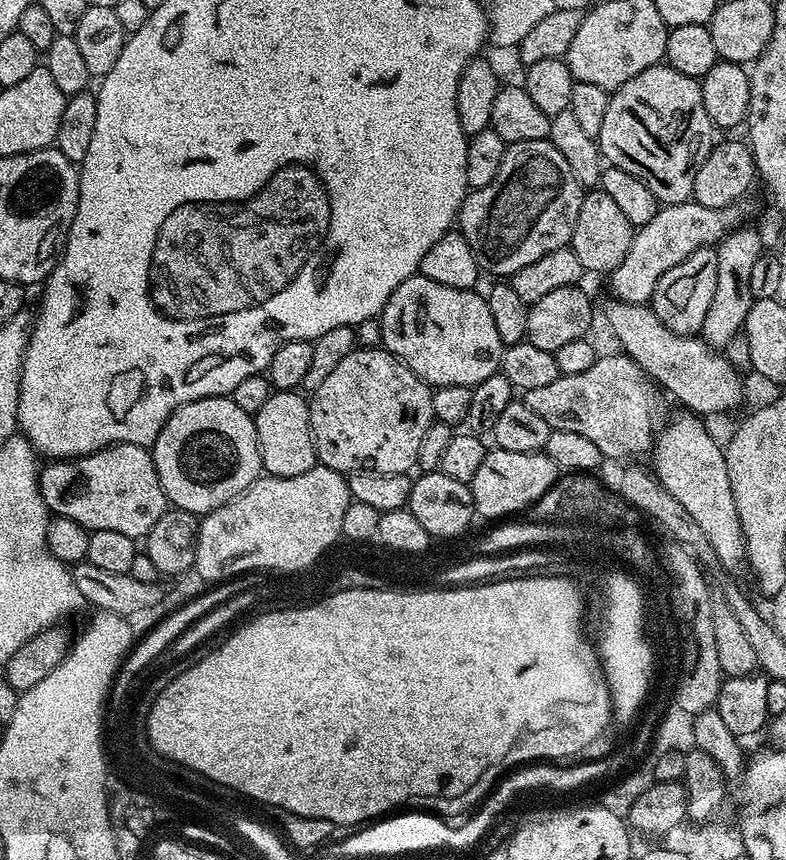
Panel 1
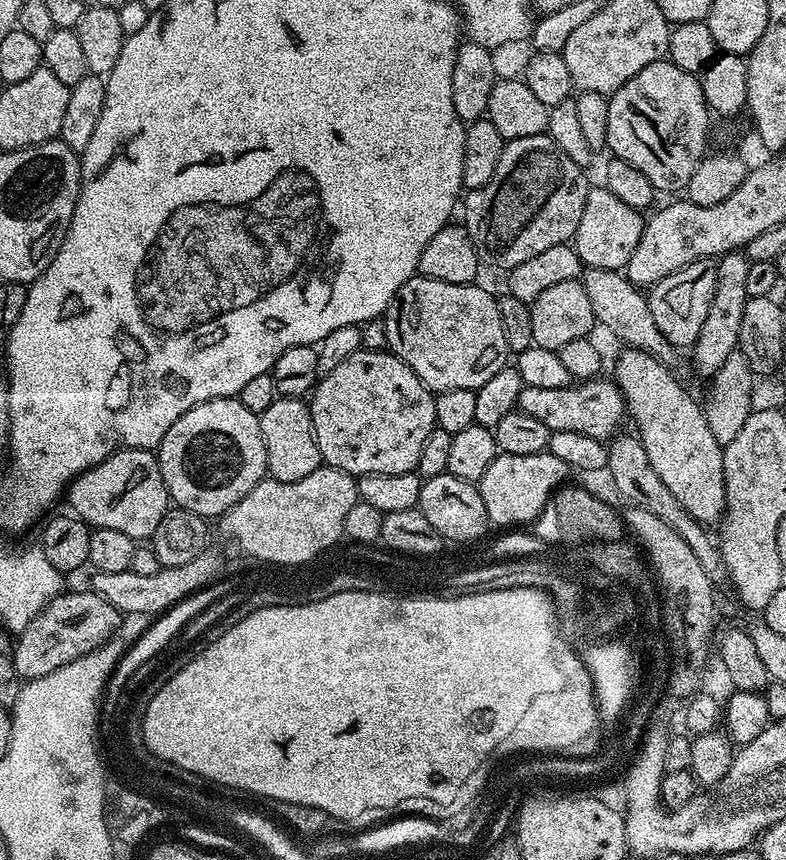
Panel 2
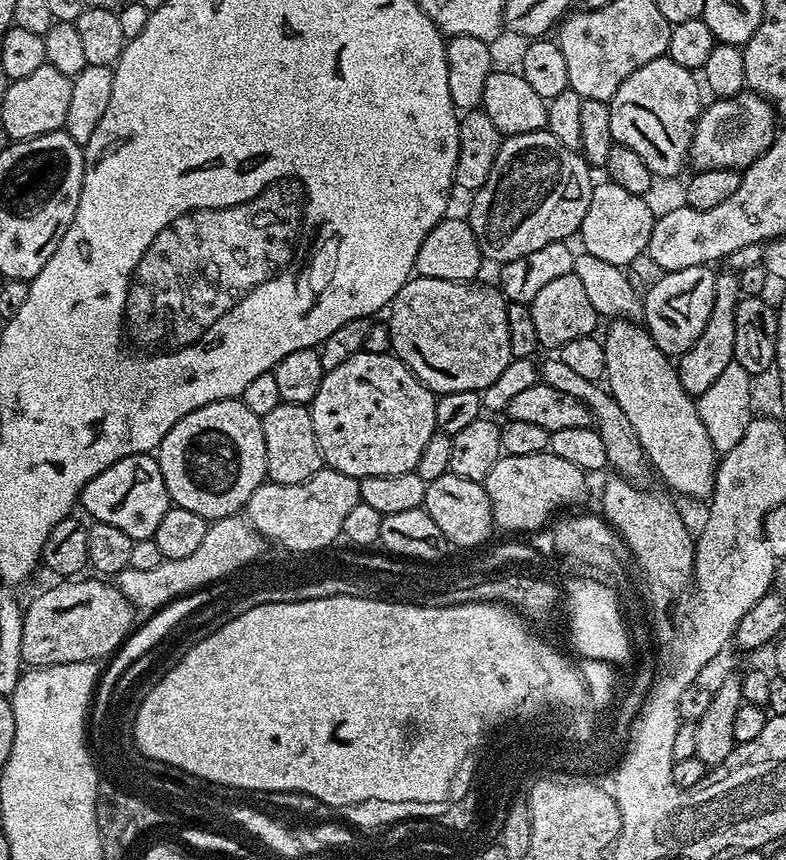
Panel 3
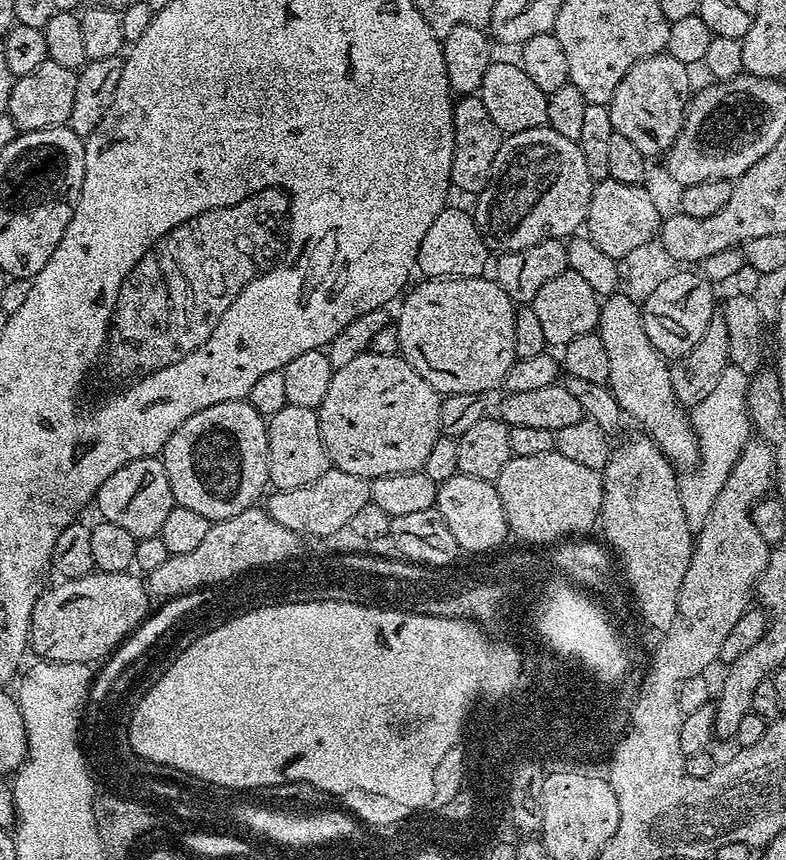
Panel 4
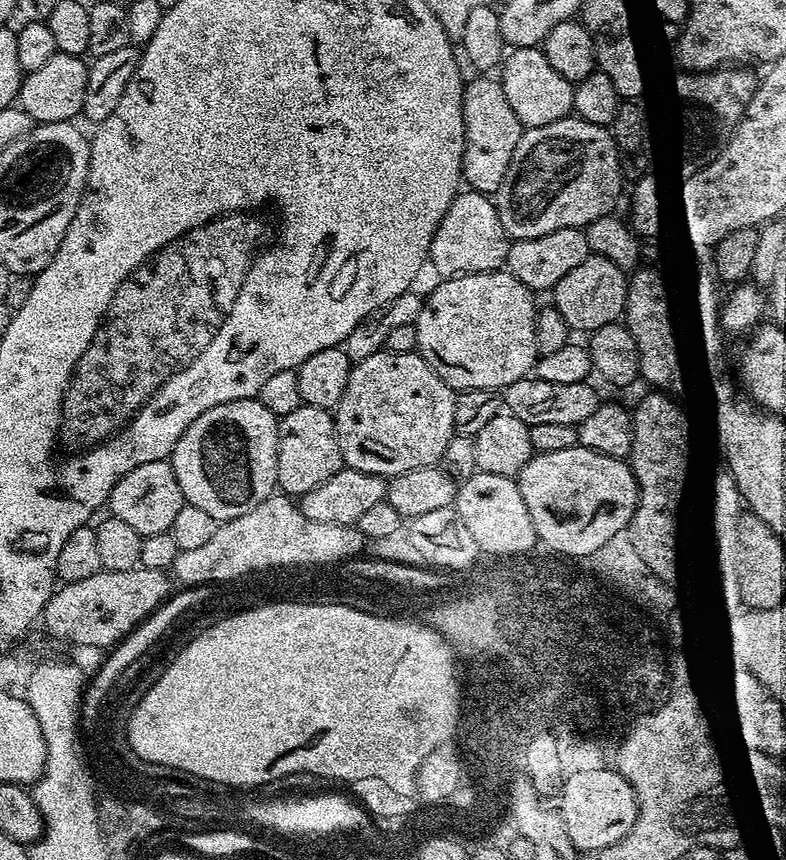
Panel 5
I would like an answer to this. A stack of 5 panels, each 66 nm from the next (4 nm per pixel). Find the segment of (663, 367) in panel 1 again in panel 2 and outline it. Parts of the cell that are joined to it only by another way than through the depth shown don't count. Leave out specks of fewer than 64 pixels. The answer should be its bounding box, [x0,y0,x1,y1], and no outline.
[582,268,674,362]

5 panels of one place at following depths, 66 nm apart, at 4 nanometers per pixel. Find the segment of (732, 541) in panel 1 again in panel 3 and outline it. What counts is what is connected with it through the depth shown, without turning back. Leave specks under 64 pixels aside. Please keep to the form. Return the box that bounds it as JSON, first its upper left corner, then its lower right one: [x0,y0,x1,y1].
[602,318,718,501]

